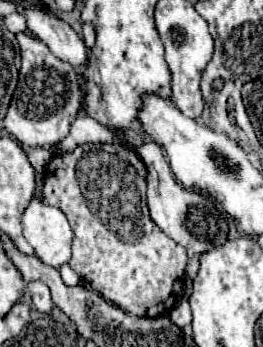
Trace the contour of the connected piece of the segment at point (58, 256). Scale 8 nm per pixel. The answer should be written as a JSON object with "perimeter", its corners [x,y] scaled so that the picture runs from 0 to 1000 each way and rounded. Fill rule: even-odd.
{"perimeter":[[[122,576],[84,622],[91,686],[129,715],[137,738],[228,778],[274,744],[274,657],[236,605]]]}

